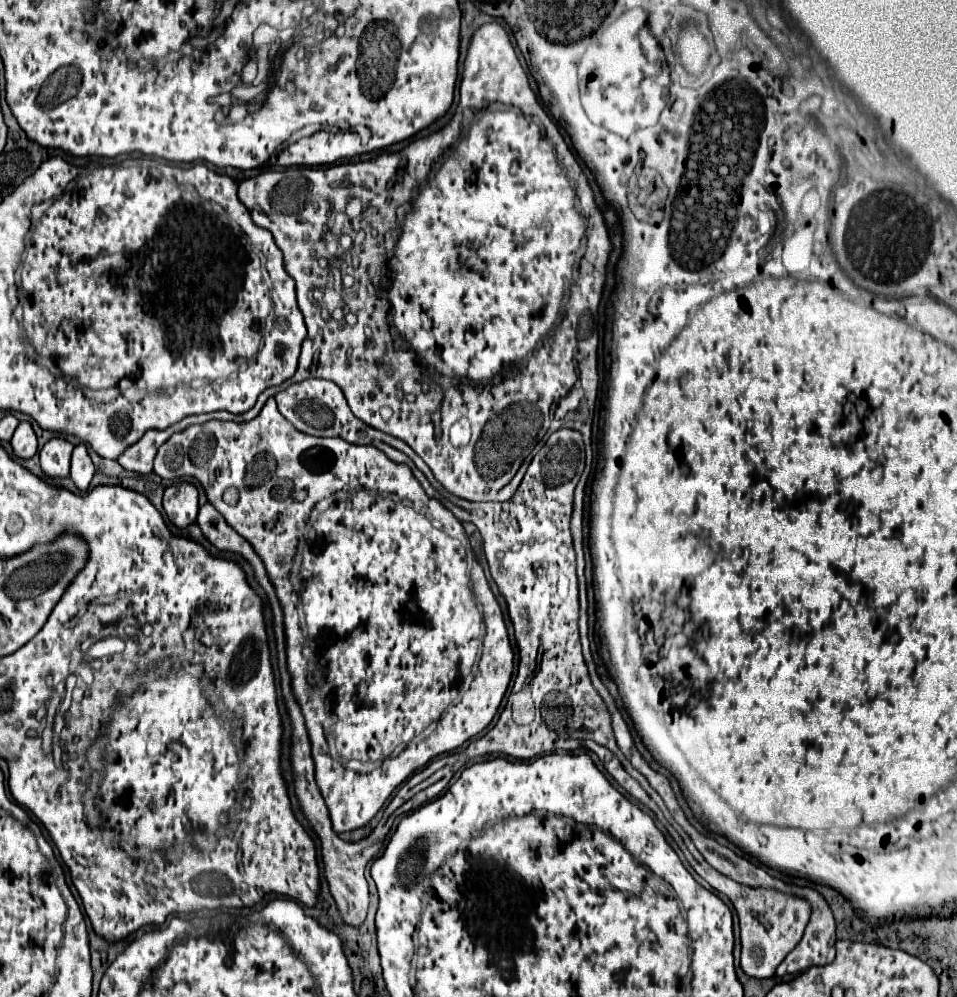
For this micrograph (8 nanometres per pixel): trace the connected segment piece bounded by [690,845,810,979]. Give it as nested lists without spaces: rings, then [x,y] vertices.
[[[690,845],[690,853],[692,857],[702,865],[704,869],[704,879],[720,893],[724,893],[740,919],[740,941],[742,941],[742,959],[740,965],[744,969],[746,975],[756,977],[756,979],[766,979],[766,977],[774,977],[776,967],[784,961],[784,957],[800,943],[804,927],[810,919],[810,905],[800,899],[800,897],[792,897],[792,895],[784,895],[780,891],[772,891],[772,889],[752,889],[746,885],[740,885],[724,875],[720,875],[718,871],[714,871],[706,859]]]

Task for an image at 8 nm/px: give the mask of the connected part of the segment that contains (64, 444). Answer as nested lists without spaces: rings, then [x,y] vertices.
[[[50,439],[40,451],[40,467],[48,477],[68,477],[70,473],[70,455],[74,445],[66,439]]]

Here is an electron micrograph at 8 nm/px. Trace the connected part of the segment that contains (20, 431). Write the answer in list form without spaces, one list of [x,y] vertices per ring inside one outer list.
[[[22,421],[18,425],[18,429],[14,431],[14,437],[10,441],[12,449],[14,449],[14,455],[18,459],[30,459],[36,455],[38,451],[38,445],[36,445],[36,435],[32,431],[32,425],[28,421]]]

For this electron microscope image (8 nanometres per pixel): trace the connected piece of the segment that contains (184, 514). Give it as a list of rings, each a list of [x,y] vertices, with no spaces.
[[[186,481],[166,487],[164,511],[178,529],[186,529],[198,515],[198,489]]]

